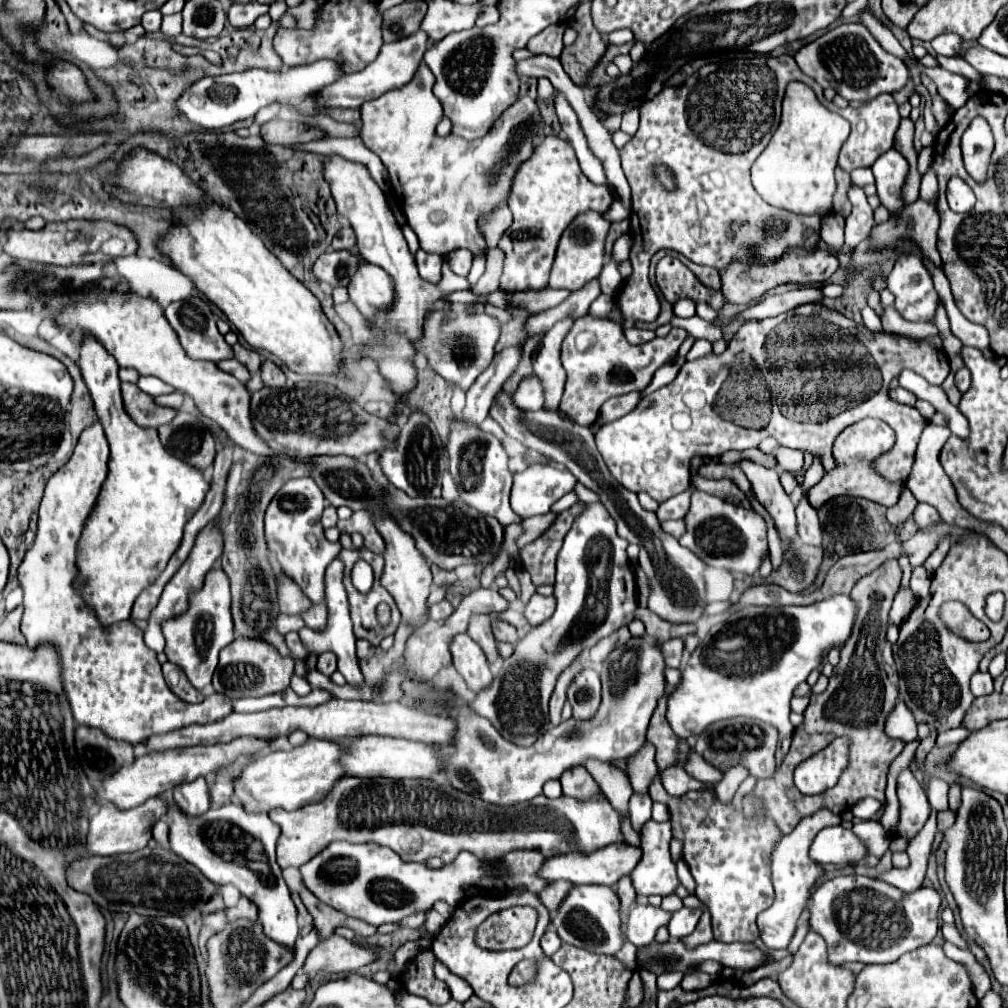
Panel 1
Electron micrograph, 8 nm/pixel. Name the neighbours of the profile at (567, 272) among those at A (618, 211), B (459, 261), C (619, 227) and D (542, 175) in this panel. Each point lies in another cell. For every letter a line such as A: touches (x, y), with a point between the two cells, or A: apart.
A: touches (605, 218)
B: apart
C: touches (605, 241)
D: touches (561, 236)

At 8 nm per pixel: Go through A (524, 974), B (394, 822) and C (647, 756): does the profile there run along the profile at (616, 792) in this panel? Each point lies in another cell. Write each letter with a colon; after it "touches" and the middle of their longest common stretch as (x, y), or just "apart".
A: apart
B: touches (612, 805)
C: touches (629, 781)

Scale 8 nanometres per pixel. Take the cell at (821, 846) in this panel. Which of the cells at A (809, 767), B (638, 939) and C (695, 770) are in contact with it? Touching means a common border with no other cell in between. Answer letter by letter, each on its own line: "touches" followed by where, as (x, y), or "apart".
A: apart
B: apart
C: apart

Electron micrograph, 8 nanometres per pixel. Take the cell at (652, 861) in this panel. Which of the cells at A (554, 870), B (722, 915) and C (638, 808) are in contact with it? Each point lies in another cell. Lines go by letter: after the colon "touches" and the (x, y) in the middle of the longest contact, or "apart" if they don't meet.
A: touches (638, 861)
B: touches (672, 828)
C: touches (643, 824)

